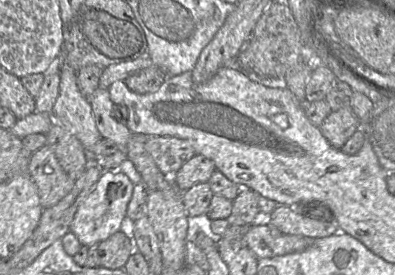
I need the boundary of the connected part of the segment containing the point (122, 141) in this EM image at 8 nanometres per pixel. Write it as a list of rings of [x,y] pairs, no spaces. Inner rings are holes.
[[[98,87],[89,97],[89,101],[101,137],[125,149],[133,134],[127,127],[126,120],[123,120],[121,112],[121,120],[116,118],[117,110],[110,99],[109,90]]]

